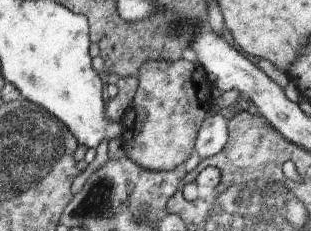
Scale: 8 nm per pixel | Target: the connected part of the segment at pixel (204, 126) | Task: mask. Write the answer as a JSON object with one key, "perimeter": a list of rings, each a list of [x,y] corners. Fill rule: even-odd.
{"perimeter":[[[221,112],[209,117],[201,123],[194,146],[202,159],[221,152],[228,141],[228,117],[224,117]]]}

